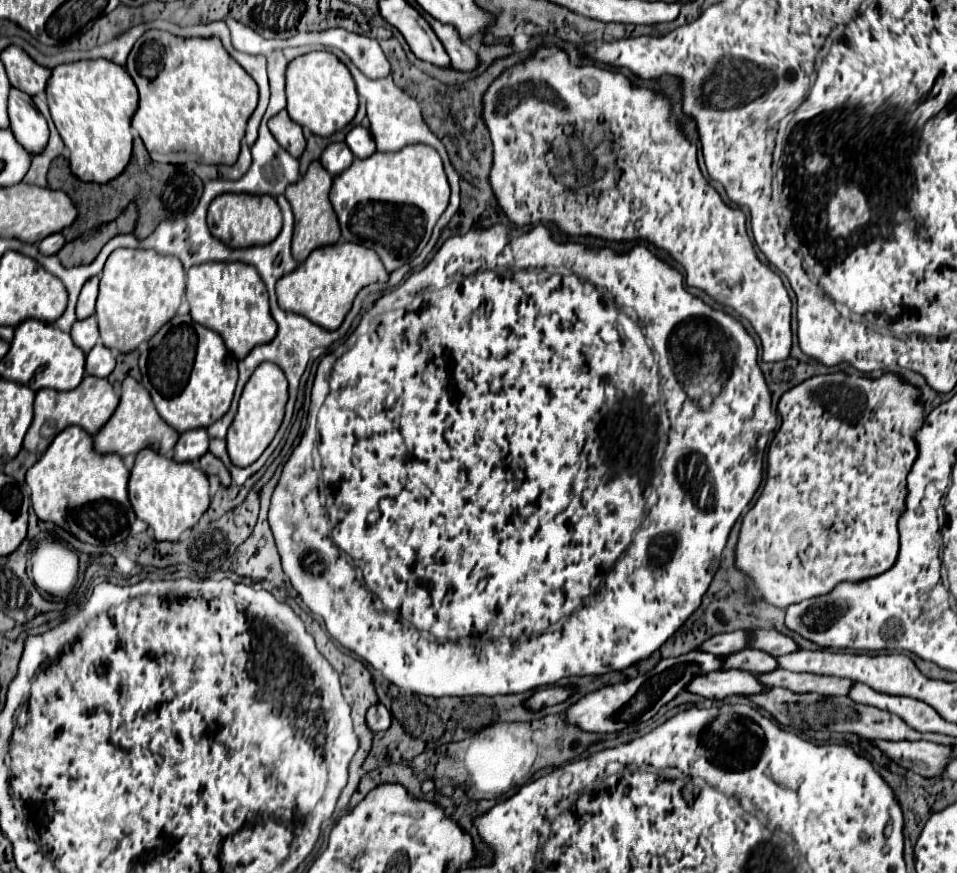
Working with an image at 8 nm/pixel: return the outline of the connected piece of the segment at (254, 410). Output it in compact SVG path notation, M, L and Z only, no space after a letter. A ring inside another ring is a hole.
M262 363L246 383L238 403L238 413L228 429L226 441L228 441L228 455L232 463L246 467L248 463L254 463L264 453L264 449L270 445L276 431L280 429L286 401L288 401L288 381L284 371L276 363Z

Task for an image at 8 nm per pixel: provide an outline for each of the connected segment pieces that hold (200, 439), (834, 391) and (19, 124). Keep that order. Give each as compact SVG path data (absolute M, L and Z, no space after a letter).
M198 427L198 429L186 431L180 435L174 447L174 459L176 461L196 461L206 451L208 451L208 433L206 429Z
M888 373L880 379L868 379L862 375L818 375L804 383L800 383L796 389L788 391L780 403L778 411L782 415L782 425L778 433L774 435L768 451L768 481L762 489L762 495L758 497L756 505L744 515L742 519L742 531L736 547L736 565L742 569L748 577L754 579L756 587L760 589L764 601L776 607L788 607L794 601L804 601L806 597L818 597L830 593L838 583L842 581L862 581L868 577L876 577L884 571L888 571L898 555L898 517L904 511L904 499L906 499L906 477L912 469L912 463L918 455L916 443L912 435L922 427L924 415L920 415L920 403L916 403L916 395L920 391L912 389L912 385L902 383L896 375Z
M10 89L8 115L10 129L14 131L16 139L20 139L20 145L28 147L28 151L32 151L34 155L42 153L48 141L48 125L36 109L32 97L28 97L24 91Z

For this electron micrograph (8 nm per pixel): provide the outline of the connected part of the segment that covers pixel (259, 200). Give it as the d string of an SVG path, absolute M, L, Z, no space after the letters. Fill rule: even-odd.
M224 193L210 203L208 227L214 237L220 237L228 247L250 247L270 243L282 229L282 211L270 195L246 195L246 193Z

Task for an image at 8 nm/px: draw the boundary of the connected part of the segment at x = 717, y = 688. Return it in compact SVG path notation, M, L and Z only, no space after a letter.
M716 671L712 675L702 675L692 679L688 691L702 695L706 699L726 699L732 695L758 695L766 693L768 687L760 683L758 675L748 671Z

